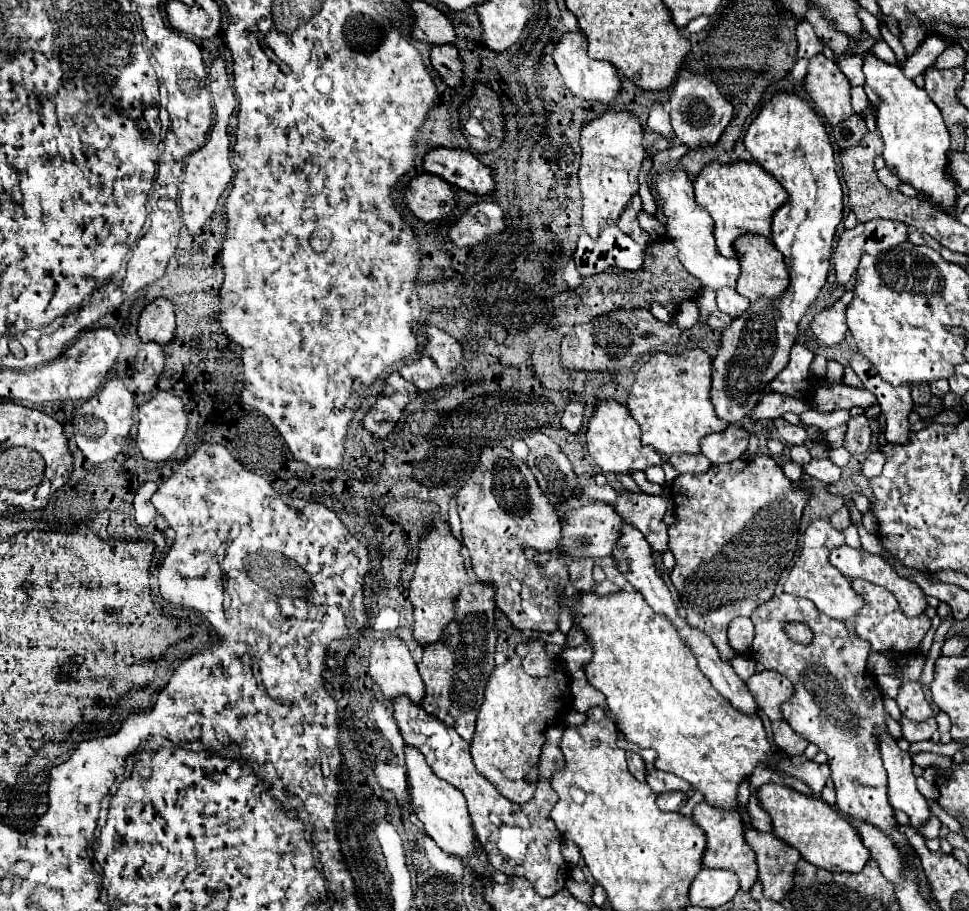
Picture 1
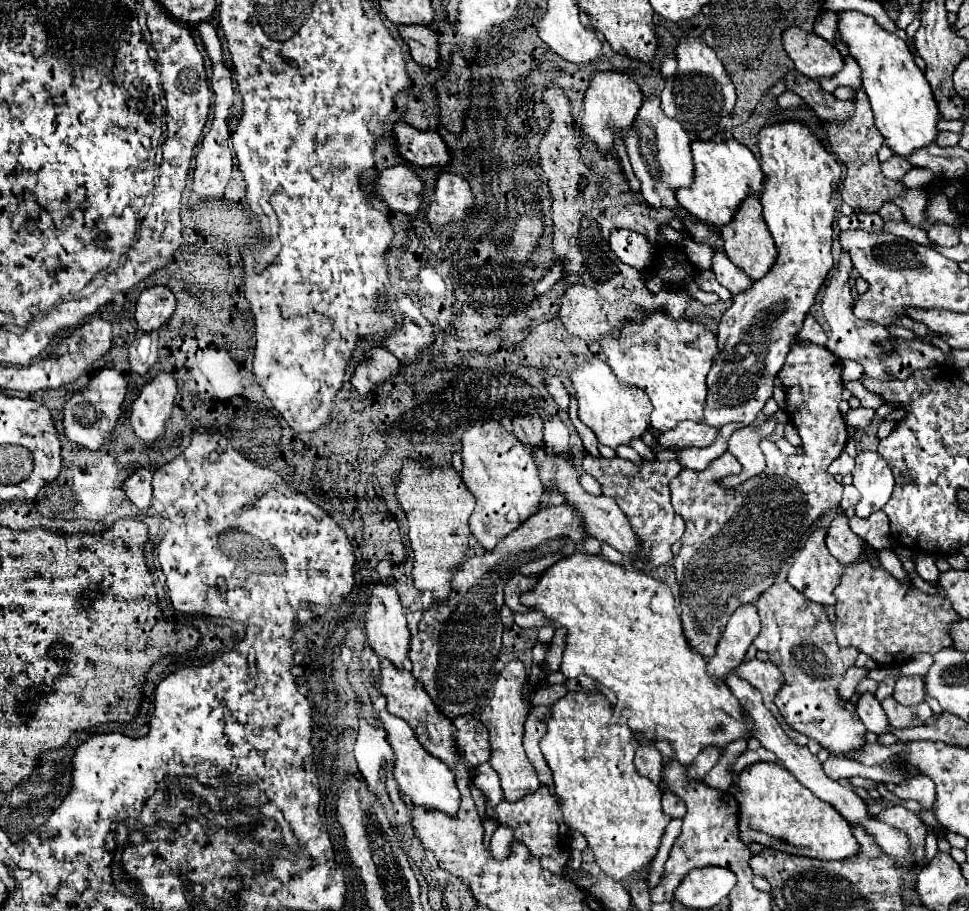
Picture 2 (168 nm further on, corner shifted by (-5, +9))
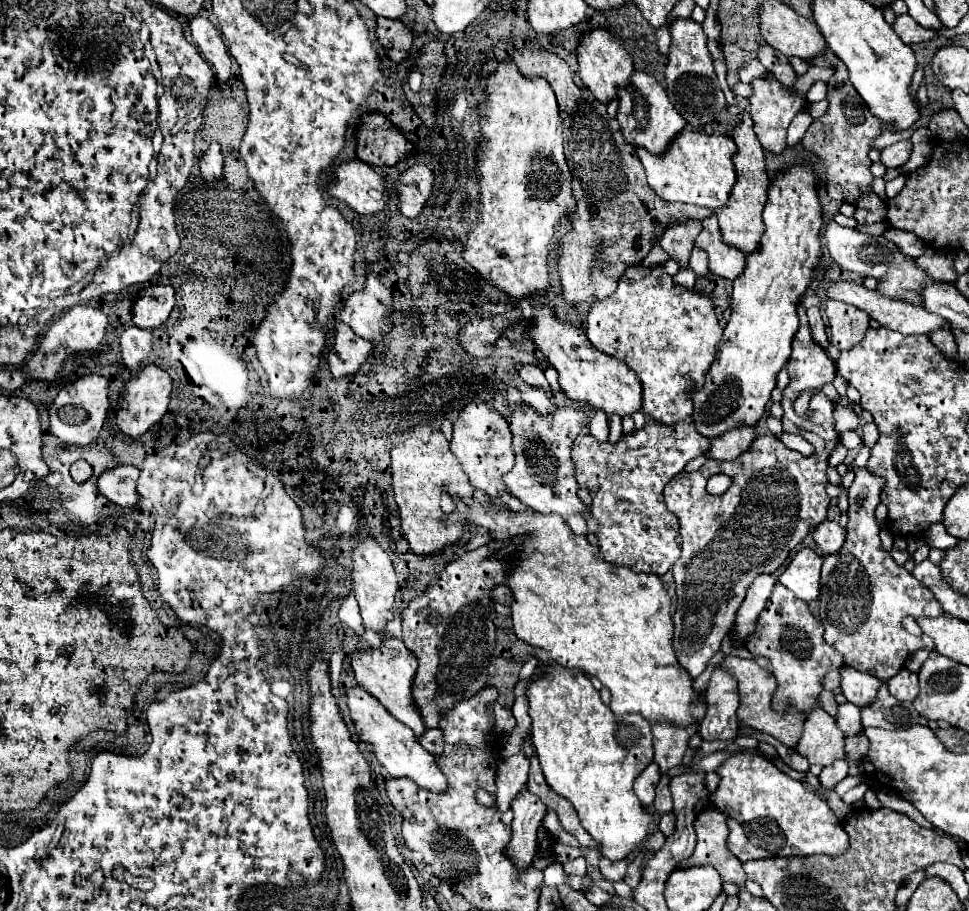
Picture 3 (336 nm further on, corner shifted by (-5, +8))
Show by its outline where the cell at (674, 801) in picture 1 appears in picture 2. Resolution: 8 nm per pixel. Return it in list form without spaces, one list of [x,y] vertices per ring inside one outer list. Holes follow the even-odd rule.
[[[664,791],[662,795],[662,807],[664,807],[664,813],[672,819],[682,819],[684,813],[686,813],[686,805],[684,801],[680,801],[678,795],[674,795],[672,791]]]

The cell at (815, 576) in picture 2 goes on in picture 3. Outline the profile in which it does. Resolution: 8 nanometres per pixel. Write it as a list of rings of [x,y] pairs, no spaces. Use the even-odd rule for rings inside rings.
[[[802,548],[794,560],[786,566],[780,582],[804,602],[812,602],[820,596],[820,568],[824,558],[812,548]]]

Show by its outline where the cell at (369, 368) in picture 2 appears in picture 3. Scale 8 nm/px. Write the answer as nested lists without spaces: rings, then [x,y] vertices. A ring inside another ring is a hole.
[[[336,322],[336,334],[334,334],[334,346],[328,354],[330,362],[330,372],[334,378],[344,378],[344,376],[354,376],[370,358],[374,352],[374,346],[356,336],[352,328],[344,322]]]

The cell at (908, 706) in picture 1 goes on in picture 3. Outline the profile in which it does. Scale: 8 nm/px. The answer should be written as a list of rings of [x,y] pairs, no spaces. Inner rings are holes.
[[[902,668],[886,684],[888,684],[890,694],[896,700],[900,700],[900,702],[904,702],[904,700],[914,702],[916,696],[918,696],[918,690],[920,690],[920,686],[918,686],[918,674],[916,672],[910,672],[908,668]]]

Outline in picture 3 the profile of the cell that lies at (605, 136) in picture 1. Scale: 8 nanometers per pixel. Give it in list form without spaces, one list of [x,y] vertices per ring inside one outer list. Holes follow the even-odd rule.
[[[592,30],[590,34],[586,34],[578,46],[578,62],[580,62],[580,78],[584,82],[584,86],[594,94],[594,98],[602,104],[610,104],[612,100],[618,100],[618,90],[628,88],[630,76],[632,76],[632,60],[628,56],[628,52],[624,50],[622,42],[608,30]]]

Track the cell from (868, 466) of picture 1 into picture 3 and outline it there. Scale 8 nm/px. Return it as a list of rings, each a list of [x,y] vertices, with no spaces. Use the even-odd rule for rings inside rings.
[[[854,468],[854,482],[848,488],[848,502],[850,502],[850,522],[846,526],[848,530],[848,538],[840,550],[840,554],[830,554],[824,558],[824,566],[822,566],[822,594],[820,594],[820,620],[824,624],[824,640],[836,648],[842,656],[844,656],[844,664],[852,666],[856,670],[868,672],[876,678],[888,680],[894,674],[898,674],[906,660],[920,648],[926,650],[934,650],[934,642],[930,636],[922,634],[922,636],[914,636],[910,634],[902,622],[904,618],[912,616],[912,618],[934,618],[934,616],[942,616],[944,610],[940,606],[940,602],[936,602],[936,596],[924,588],[912,574],[908,574],[906,568],[898,566],[890,554],[886,554],[880,548],[880,526],[876,524],[874,518],[874,510],[880,504],[880,492],[884,490],[886,480],[874,472],[870,472],[868,468]]]

